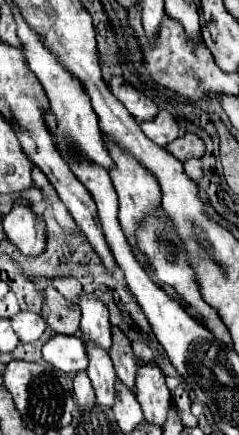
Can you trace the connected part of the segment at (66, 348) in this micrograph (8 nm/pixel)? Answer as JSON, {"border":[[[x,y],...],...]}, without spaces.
{"border":[[[54,334],[42,348],[42,356],[48,364],[74,376],[78,370],[86,370],[88,358],[82,338],[68,334]]]}

